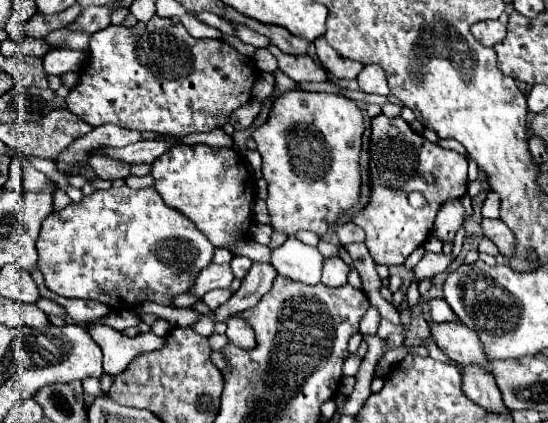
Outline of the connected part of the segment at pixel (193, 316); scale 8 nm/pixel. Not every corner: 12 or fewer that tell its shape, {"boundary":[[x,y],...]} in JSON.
{"boundary":[[143,303],[143,311],[161,315],[171,327],[193,327],[205,313],[193,307]]}

